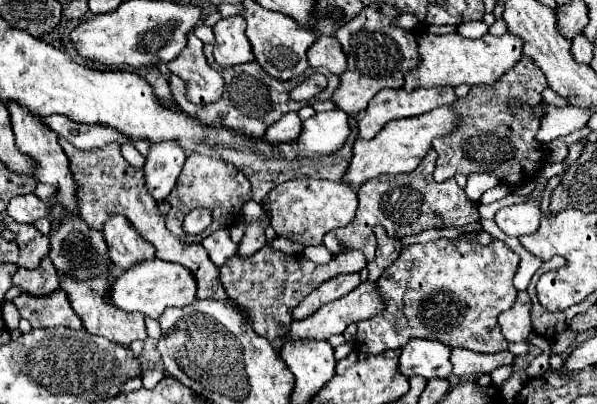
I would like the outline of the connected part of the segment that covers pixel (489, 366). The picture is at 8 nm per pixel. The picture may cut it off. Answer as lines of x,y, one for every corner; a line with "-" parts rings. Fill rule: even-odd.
452,349
452,365
454,365
454,375
460,379
474,377
480,373
492,373
498,367
510,365
514,361
514,355
510,351
500,351
500,353
474,353
468,349

